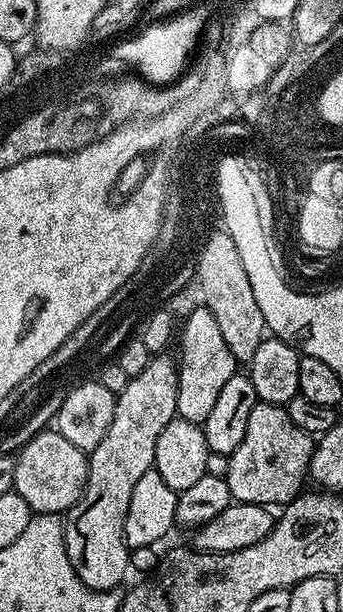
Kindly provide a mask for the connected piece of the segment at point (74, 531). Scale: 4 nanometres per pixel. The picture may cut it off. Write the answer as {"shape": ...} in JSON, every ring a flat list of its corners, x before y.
{"shape":[[168,352,158,353,150,356,149,366,139,375,130,377,127,387,123,387,123,391,116,394,117,402,115,403,115,415,111,419,111,427,107,427,107,435,103,435,99,447,95,447,89,453,89,470,87,471,87,483,83,495,78,499,76,505,69,510,64,518,65,526,65,546,67,547,67,559,71,559,71,567,75,571,75,575,79,575,79,579,88,589,99,589,102,591,113,591,118,588,117,584,125,577,125,572,130,572,130,547,125,542,123,535,123,523,127,523,127,507,131,503,131,495,135,492,135,487,139,483,142,475,147,475,147,471,154,468,153,460,155,459,155,443,159,439,159,435,163,432,163,427,167,427,167,423,171,423,177,416,177,400,179,399,179,379,177,378,177,362]]}

